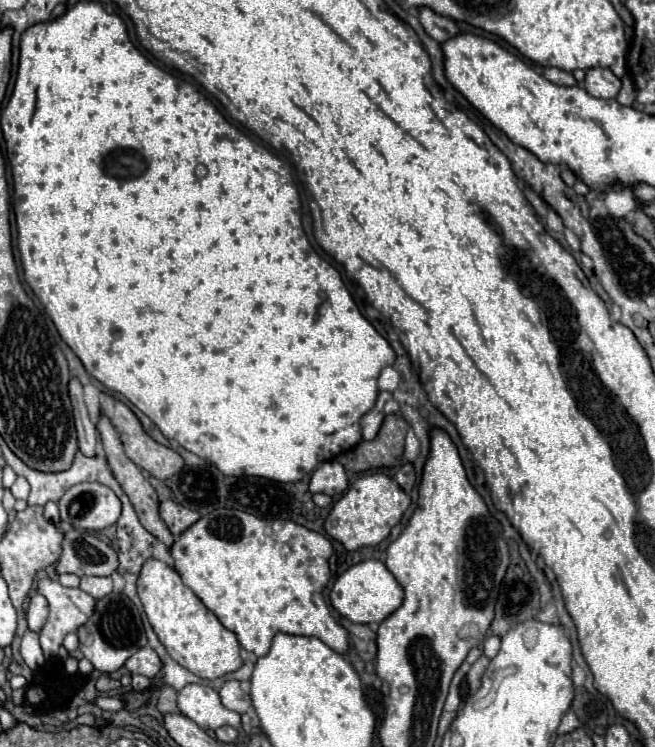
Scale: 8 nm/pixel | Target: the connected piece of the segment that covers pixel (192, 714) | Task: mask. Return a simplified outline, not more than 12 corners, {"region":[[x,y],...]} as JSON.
{"region":[[203,684],[185,686],[177,706],[203,730],[241,726],[219,694]]}

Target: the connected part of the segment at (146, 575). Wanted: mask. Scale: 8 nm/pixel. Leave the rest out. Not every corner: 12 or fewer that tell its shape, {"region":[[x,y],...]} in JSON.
{"region":[[161,560],[137,578],[169,656],[199,678],[235,672],[239,642]]}

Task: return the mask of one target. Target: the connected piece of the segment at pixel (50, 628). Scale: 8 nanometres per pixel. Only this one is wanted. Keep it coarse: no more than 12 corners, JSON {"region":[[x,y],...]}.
{"region":[[39,580],[49,600],[41,630],[45,658],[91,618],[97,600],[81,588]]}

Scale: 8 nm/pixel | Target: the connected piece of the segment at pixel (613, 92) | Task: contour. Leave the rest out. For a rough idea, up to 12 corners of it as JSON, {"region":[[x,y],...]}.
{"region":[[609,68],[587,70],[585,90],[617,98],[621,80]]}

